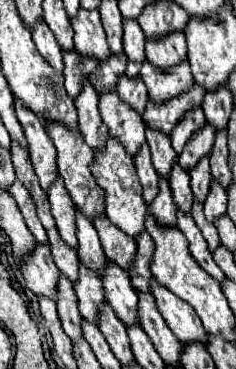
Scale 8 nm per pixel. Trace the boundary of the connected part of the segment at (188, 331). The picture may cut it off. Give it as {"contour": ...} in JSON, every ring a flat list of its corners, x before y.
{"contour":[[151,283,151,293,155,297,157,309,161,311,163,319,167,321,169,329,173,331,173,335,177,335,177,339,181,339,181,343,203,343,207,345,207,333,203,329,201,319,197,319,197,313,193,311,191,305,187,305,183,299,175,297,171,291,167,291,163,285,159,283]]}

